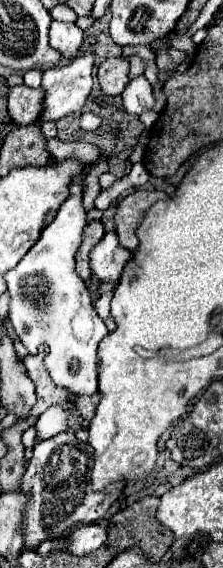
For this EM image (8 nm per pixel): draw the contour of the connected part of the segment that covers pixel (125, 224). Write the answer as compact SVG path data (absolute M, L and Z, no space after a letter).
M138 190L138 192L126 196L118 204L114 220L116 220L116 234L120 238L120 246L124 246L130 252L134 252L138 248L138 238L136 238L138 224L142 222L146 210L158 200L168 200L168 196L158 190L152 190L152 192Z

